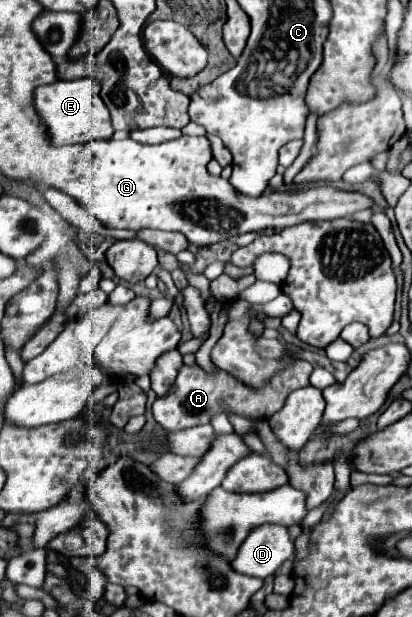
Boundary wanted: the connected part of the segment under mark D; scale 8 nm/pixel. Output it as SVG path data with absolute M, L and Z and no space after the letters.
M265 524L253 530L241 544L235 562L231 562L239 574L267 578L273 576L285 560L293 556L293 540L287 526Z

